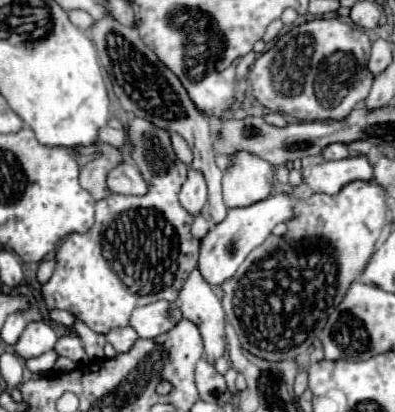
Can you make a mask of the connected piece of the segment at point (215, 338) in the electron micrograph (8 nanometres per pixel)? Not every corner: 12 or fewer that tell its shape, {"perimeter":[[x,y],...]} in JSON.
{"perimeter":[[198,268],[176,306],[196,320],[208,362],[224,356],[224,308]]}

